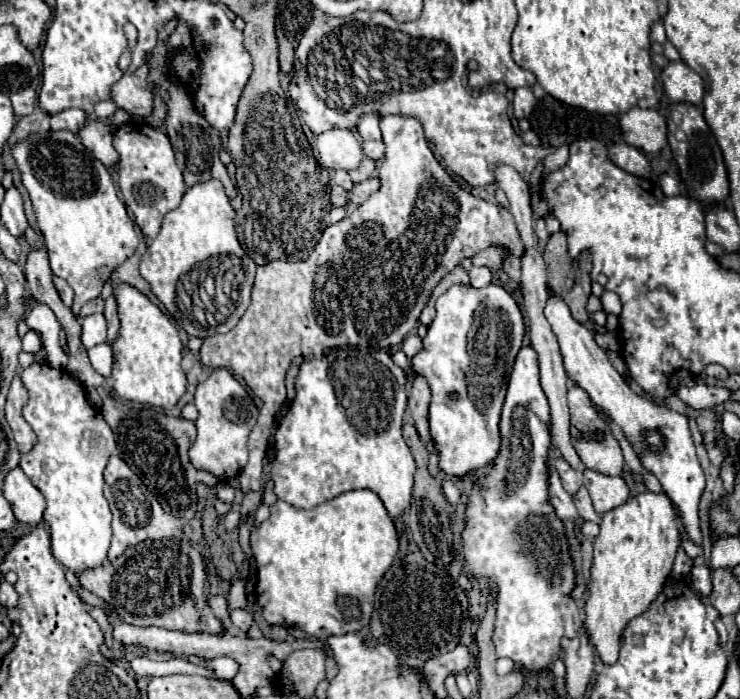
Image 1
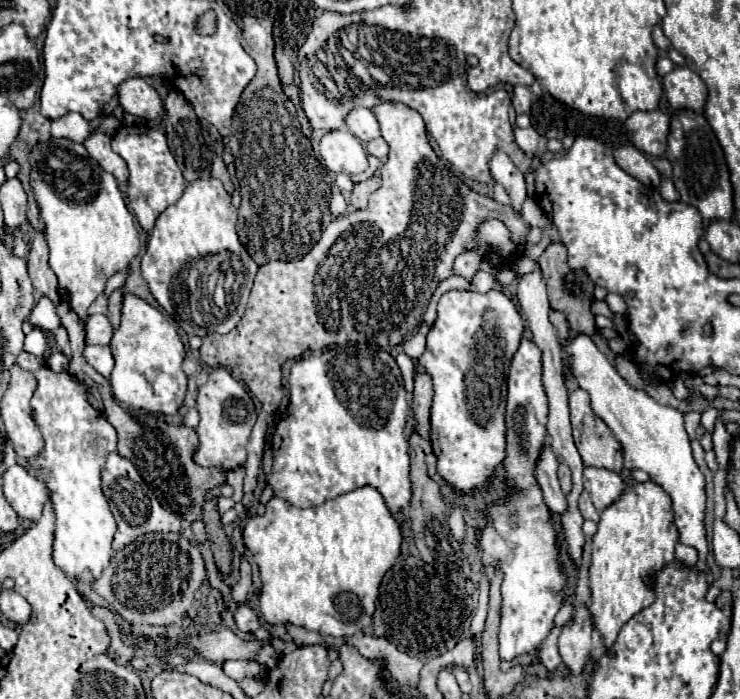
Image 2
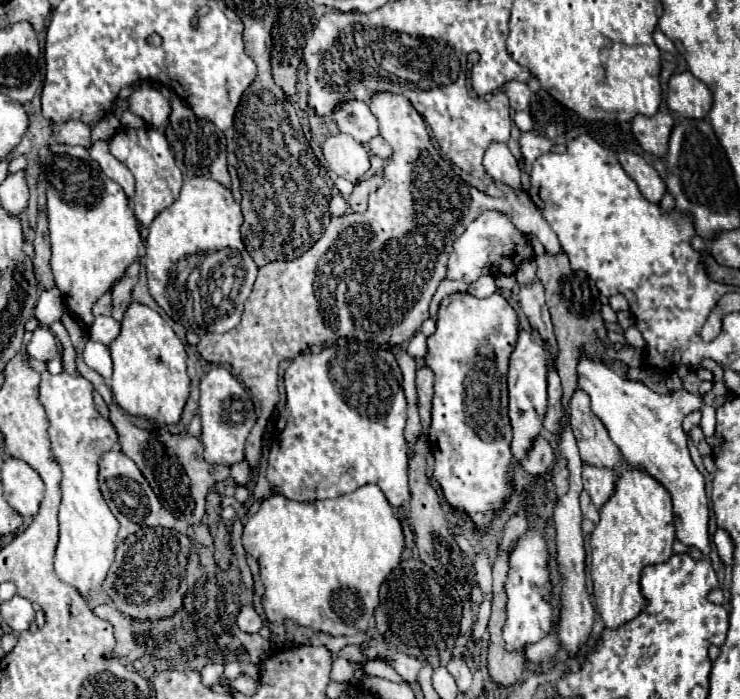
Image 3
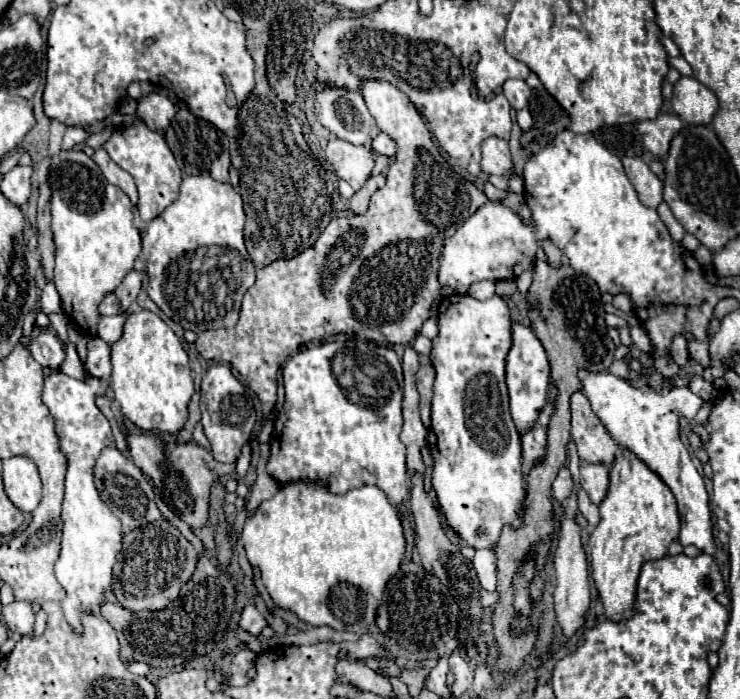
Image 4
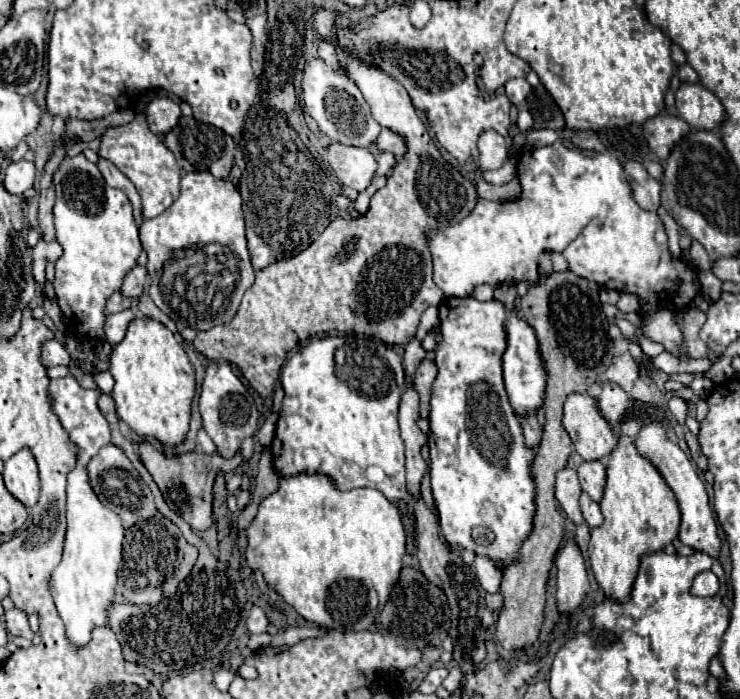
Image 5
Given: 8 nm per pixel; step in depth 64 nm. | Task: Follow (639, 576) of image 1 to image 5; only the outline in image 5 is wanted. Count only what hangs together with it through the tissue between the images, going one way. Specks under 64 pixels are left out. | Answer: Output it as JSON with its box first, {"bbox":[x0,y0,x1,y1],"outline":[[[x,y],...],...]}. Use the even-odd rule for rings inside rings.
{"bbox":[588,420,680,602],"outline":[[[626,420],[620,430],[618,448],[610,454],[606,464],[606,488],[600,500],[600,510],[604,514],[604,524],[592,530],[588,554],[590,566],[598,586],[604,590],[606,598],[614,602],[628,602],[632,584],[638,574],[640,558],[644,554],[660,552],[678,536],[680,510],[674,492],[668,488],[660,472],[636,452],[634,438],[640,430],[640,422]]]}

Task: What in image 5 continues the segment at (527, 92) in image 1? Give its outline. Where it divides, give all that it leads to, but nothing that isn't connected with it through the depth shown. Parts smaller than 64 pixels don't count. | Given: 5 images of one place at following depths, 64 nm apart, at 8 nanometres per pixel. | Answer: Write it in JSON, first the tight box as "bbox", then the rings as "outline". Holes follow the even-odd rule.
{"bbox":[504,78,532,106],"outline":[[[512,78],[512,80],[508,80],[508,82],[504,84],[504,88],[506,88],[508,100],[510,100],[514,106],[520,106],[520,104],[526,100],[528,92],[532,90],[530,84],[526,82],[526,78]]]}

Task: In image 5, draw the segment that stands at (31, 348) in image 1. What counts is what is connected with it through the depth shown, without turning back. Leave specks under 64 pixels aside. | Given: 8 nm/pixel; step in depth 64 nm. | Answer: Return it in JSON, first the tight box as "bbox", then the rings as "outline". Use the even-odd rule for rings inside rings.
{"bbox":[42,340,70,366],"outline":[[[46,340],[42,344],[42,364],[44,366],[68,366],[70,362],[70,354],[66,352],[66,348],[58,342],[58,340]]]}

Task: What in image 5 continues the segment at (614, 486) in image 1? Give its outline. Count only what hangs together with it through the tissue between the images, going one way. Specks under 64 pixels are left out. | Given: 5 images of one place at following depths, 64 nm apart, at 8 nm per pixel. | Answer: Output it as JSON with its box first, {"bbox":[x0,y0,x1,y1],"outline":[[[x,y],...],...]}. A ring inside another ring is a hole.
{"bbox":[578,460,606,502],"outline":[[[600,460],[582,462],[578,466],[578,478],[580,478],[582,490],[588,492],[588,496],[594,502],[600,502],[602,492],[604,492],[604,484],[606,484],[606,464]]]}

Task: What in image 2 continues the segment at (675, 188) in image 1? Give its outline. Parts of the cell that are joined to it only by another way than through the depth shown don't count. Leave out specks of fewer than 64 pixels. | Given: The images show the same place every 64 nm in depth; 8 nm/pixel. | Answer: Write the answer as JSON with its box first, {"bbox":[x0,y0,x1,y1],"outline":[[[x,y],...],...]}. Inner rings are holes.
{"bbox":[662,178,680,202],"outline":[[[670,178],[662,180],[662,198],[668,202],[676,202],[680,198],[680,194],[678,194],[678,190]]]}

